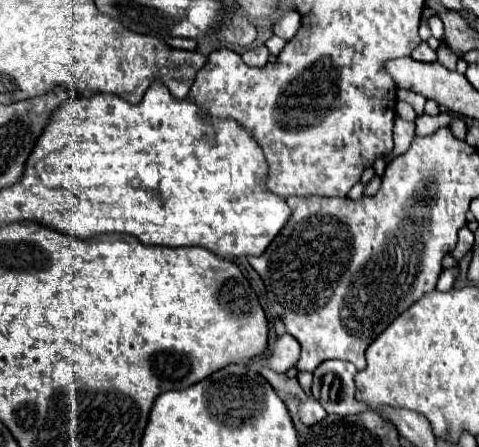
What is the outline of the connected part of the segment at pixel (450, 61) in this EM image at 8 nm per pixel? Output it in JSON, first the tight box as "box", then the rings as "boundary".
{"box":[437,41,458,70],"boundary":[[[441,41],[439,48],[437,49],[438,62],[444,65],[449,70],[455,70],[458,57],[450,50],[450,48]]]}

